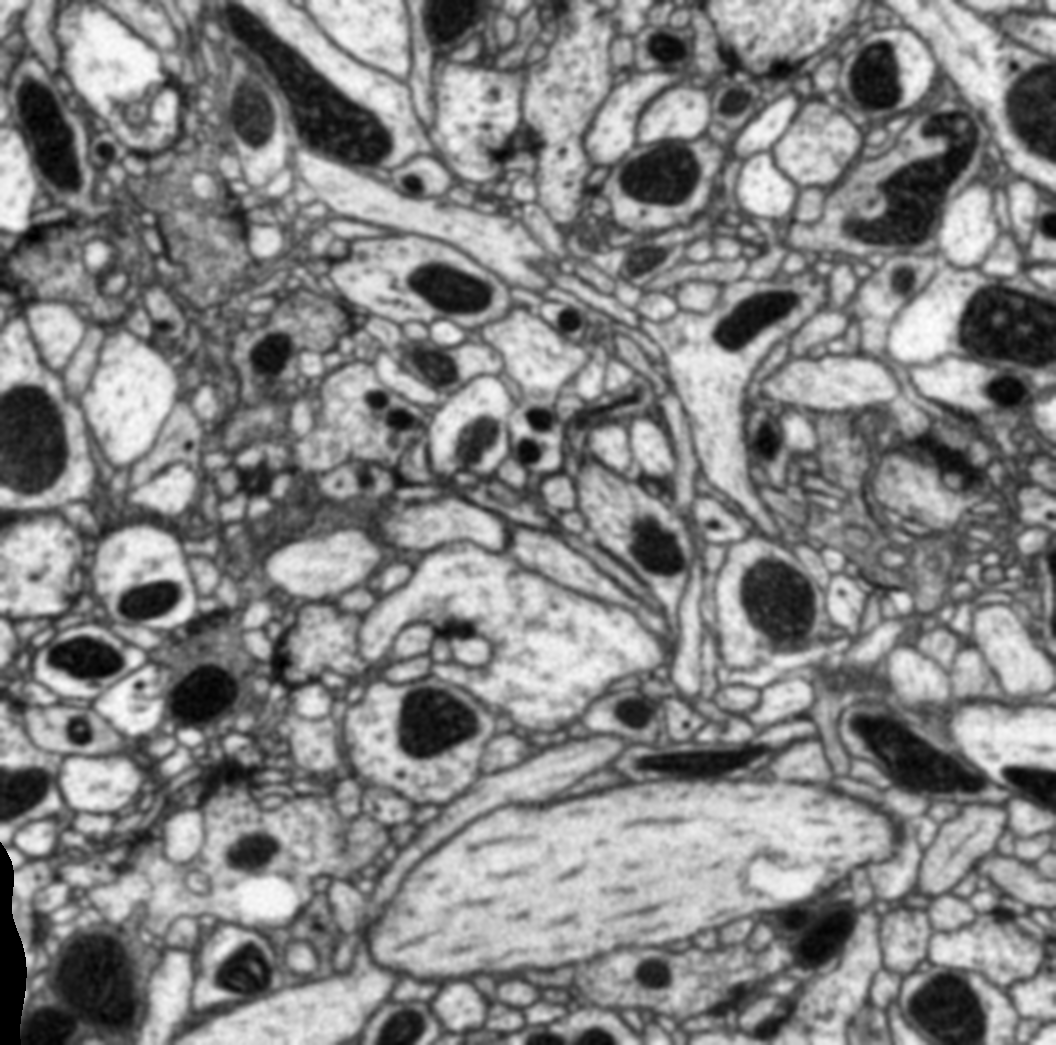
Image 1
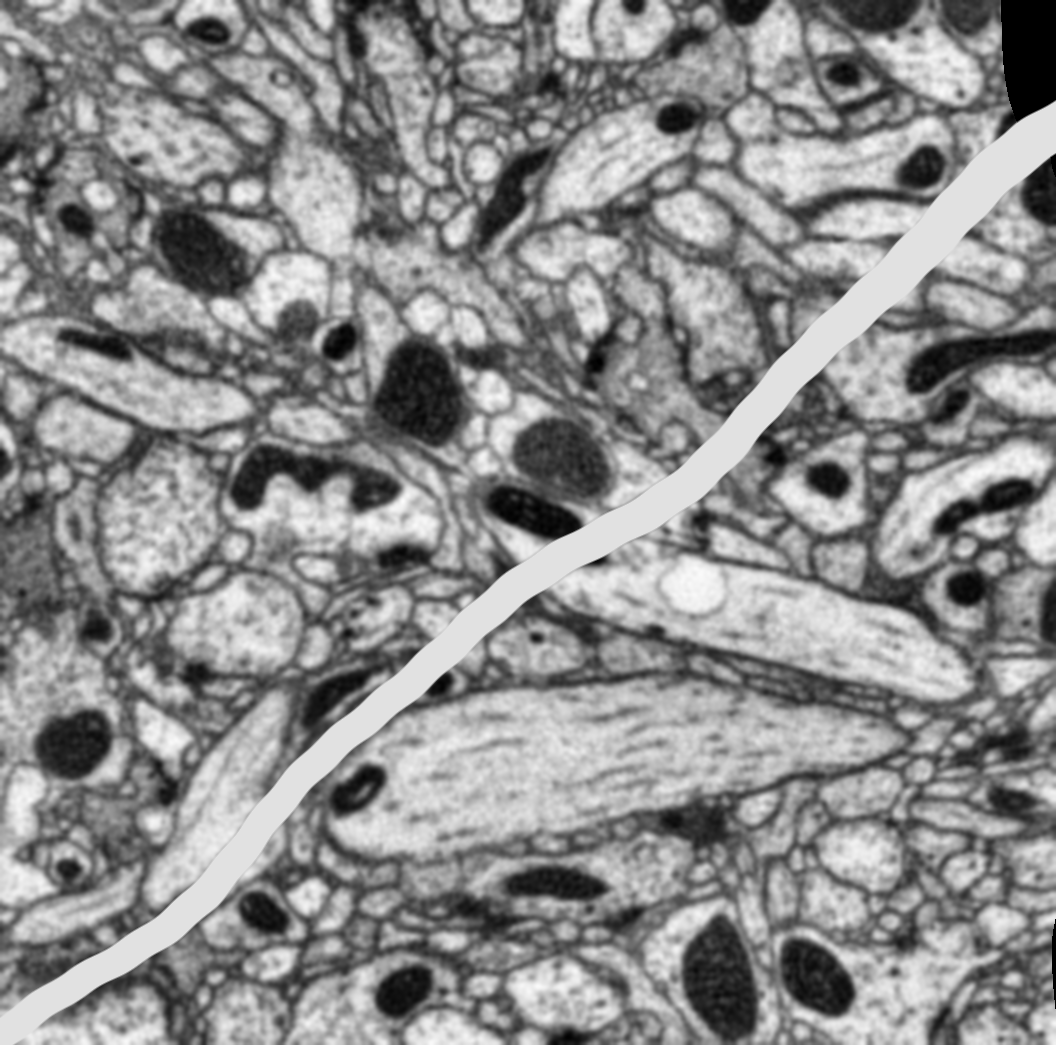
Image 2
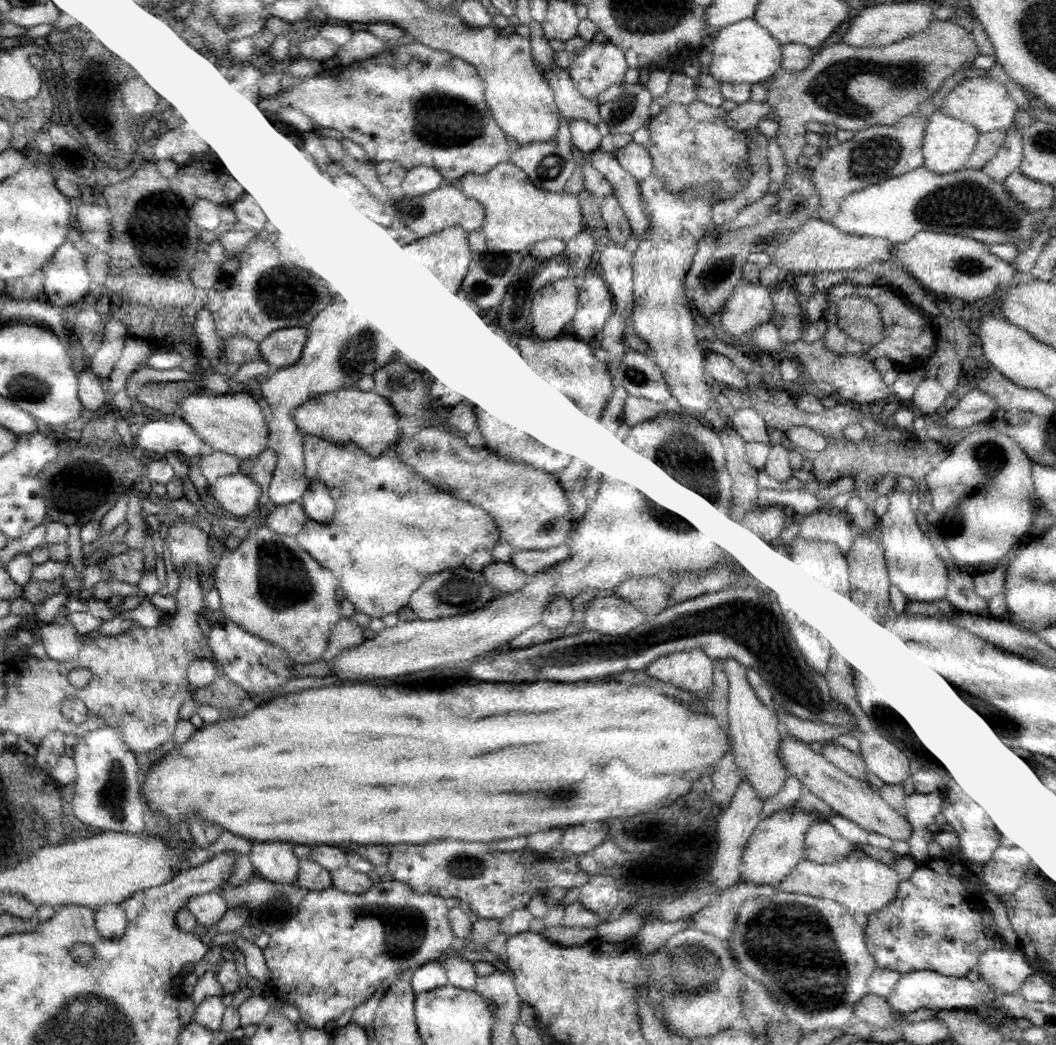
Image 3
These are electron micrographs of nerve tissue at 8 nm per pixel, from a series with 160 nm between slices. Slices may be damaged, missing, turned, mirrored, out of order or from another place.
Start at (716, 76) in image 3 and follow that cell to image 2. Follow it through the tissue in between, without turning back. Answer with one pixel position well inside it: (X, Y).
(572, 35)

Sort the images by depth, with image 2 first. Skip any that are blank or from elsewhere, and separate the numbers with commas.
2, 1, 3

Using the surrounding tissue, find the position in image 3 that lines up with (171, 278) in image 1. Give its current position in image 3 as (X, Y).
(80, 105)

